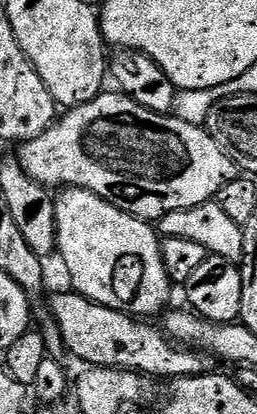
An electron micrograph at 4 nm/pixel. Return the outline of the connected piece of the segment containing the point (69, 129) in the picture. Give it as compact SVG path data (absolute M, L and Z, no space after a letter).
M113 90L114 92L110 91L103 91L102 95L97 96L92 102L88 102L79 108L69 109L65 114L59 115L55 124L44 134L40 134L35 140L25 141L19 147L22 149L19 150L16 160L17 163L21 164L27 176L33 178L37 184L44 184L51 190L62 190L67 186L83 188L100 198L104 198L112 206L119 208L120 211L126 212L130 216L135 216L137 220L157 222L163 220L165 216L172 214L176 210L188 210L192 206L211 203L217 197L218 191L228 182L235 180L239 175L240 169L238 165L232 162L232 158L228 158L224 154L224 150L211 138L210 133L206 131L205 127L184 122L180 117L173 114L144 110L144 106L137 104L131 96L125 95L118 90Z

